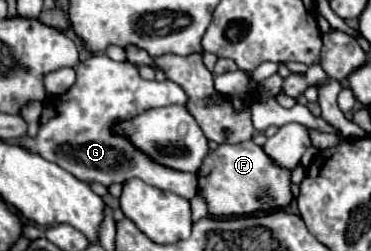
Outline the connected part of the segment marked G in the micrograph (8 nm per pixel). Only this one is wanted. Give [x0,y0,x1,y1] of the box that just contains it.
[17,53,197,199]

